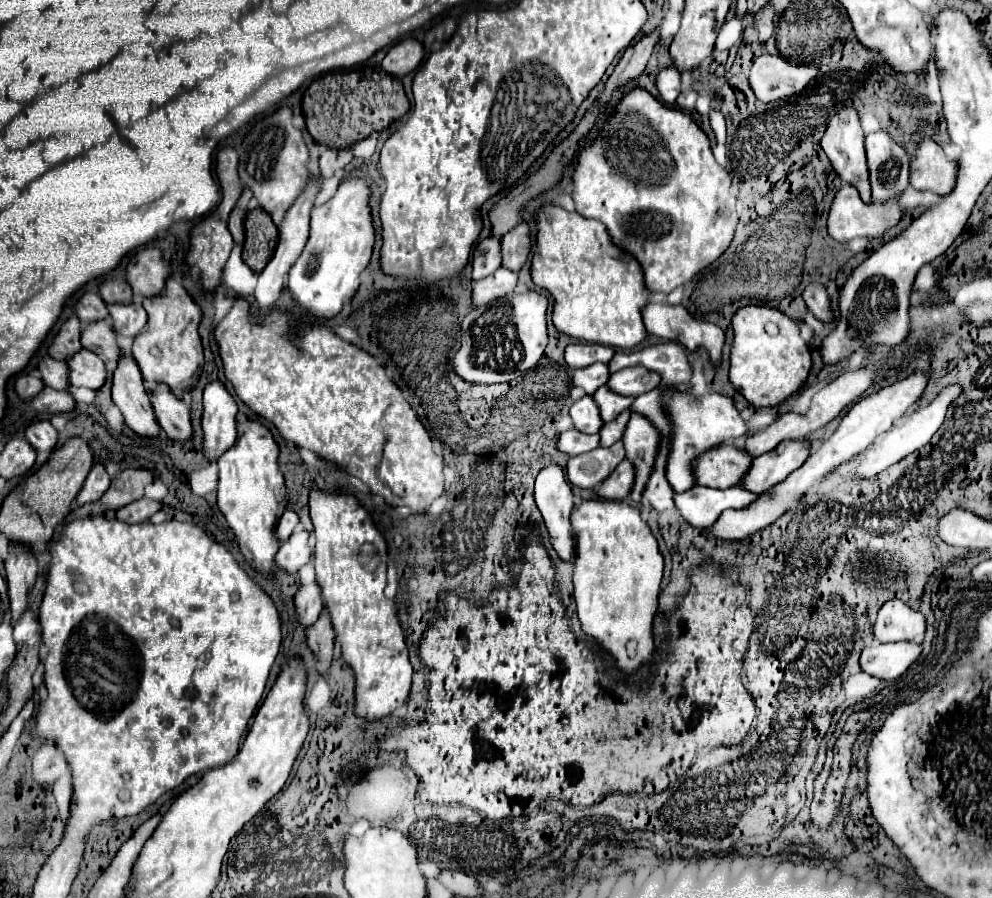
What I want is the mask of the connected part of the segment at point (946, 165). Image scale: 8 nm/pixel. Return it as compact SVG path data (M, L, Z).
M923 140L911 164L911 186L941 196L953 192L959 174L959 162L951 160L935 140Z

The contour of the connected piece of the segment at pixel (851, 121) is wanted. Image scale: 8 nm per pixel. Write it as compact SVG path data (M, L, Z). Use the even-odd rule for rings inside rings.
M847 106L841 108L827 124L827 130L821 138L821 148L825 150L825 154L829 156L833 170L841 176L843 182L853 184L861 198L865 198L865 202L871 202L871 186L869 186L869 172L867 172L867 162L865 162L865 148L863 148L863 128L857 116L857 110Z

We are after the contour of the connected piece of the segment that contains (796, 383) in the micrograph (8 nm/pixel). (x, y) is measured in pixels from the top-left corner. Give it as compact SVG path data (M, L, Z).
M745 306L735 312L733 316L733 330L735 330L735 340L733 340L733 350L731 350L731 370L729 370L729 380L733 386L745 396L745 400L757 408L763 406L779 406L785 402L791 394L799 392L803 384L807 382L811 374L811 350L799 336L799 326L793 322L789 316L775 308L767 306Z

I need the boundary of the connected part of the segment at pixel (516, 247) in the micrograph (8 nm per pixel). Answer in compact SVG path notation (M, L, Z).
M521 222L503 236L503 266L509 270L521 270L531 254L531 248L531 228L527 222Z

